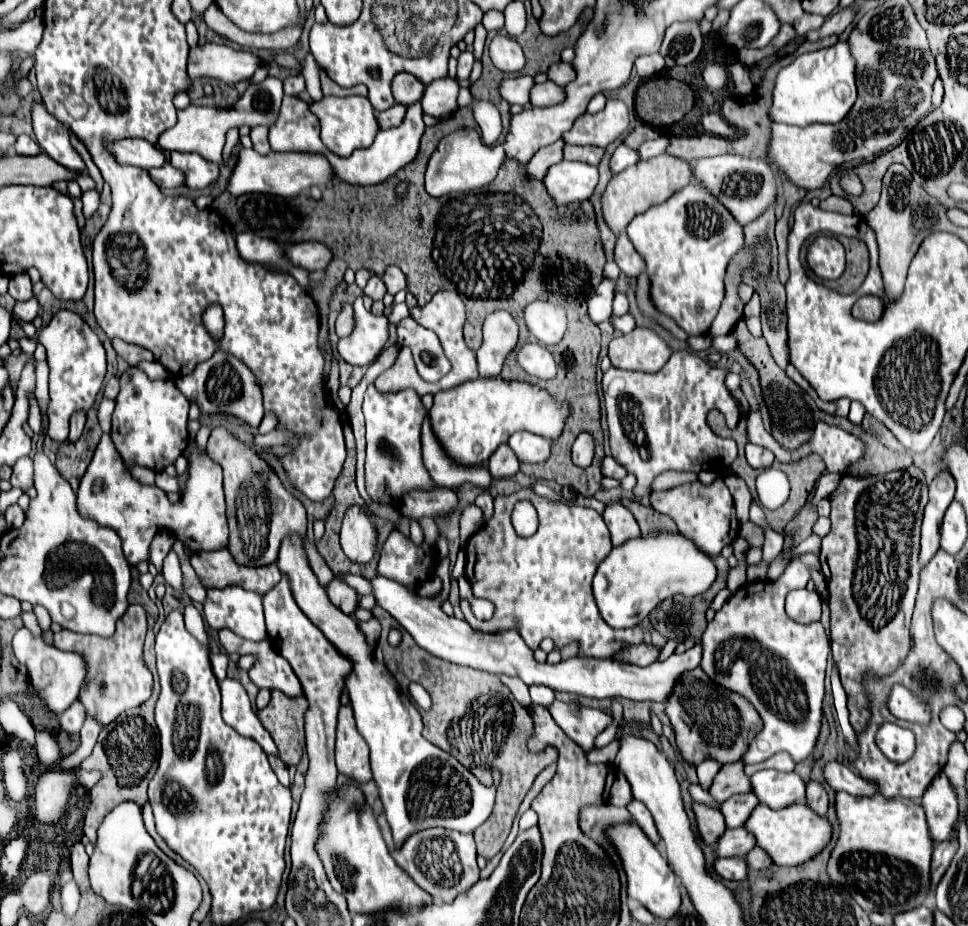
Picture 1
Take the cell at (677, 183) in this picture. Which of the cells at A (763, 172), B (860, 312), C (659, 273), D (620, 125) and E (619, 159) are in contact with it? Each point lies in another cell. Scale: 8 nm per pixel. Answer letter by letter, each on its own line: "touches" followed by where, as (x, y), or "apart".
A: touches (691, 171)
B: apart
C: touches (656, 204)
D: apart
E: touches (627, 167)

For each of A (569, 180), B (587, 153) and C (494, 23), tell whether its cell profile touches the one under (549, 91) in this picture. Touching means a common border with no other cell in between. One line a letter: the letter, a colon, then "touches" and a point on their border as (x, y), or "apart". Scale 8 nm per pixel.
A: apart
B: apart
C: apart

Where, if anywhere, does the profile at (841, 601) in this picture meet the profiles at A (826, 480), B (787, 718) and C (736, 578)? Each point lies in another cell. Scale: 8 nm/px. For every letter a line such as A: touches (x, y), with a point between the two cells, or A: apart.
A: touches (836, 487)
B: touches (830, 644)
C: apart

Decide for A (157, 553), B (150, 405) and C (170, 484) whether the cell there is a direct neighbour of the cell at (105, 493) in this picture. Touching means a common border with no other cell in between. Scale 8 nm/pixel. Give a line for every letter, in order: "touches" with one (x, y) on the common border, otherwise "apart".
A: touches (152, 540)
B: touches (118, 453)
C: touches (161, 489)

